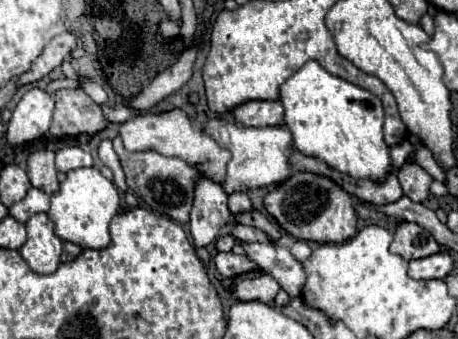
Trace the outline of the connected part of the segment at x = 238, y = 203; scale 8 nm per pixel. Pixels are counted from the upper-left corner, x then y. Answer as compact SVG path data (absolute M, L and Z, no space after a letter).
M235 192L235 194L231 194L231 196L229 196L227 206L229 206L229 210L231 210L233 214L251 210L251 202L249 202L249 198L247 198L247 194L245 194L245 192Z

